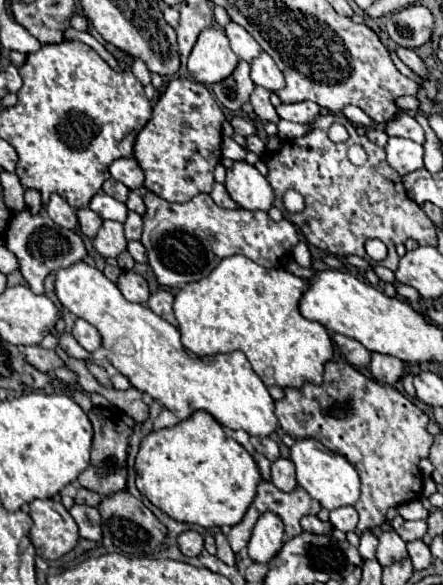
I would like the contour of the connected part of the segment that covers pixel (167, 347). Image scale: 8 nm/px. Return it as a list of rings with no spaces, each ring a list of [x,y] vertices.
[[[80,261],[72,267],[60,269],[56,273],[56,295],[64,309],[72,311],[76,317],[86,319],[90,325],[94,325],[102,337],[102,347],[108,351],[108,361],[130,379],[130,383],[138,389],[154,397],[158,403],[162,403],[168,411],[172,411],[178,419],[188,419],[194,411],[204,409],[208,411],[220,425],[228,429],[244,429],[248,435],[256,437],[268,437],[276,431],[278,419],[274,415],[274,399],[268,395],[266,385],[262,379],[252,371],[252,365],[248,363],[246,355],[242,351],[222,353],[214,355],[210,359],[194,357],[186,351],[186,347],[180,341],[180,331],[152,313],[146,305],[130,303],[120,293],[118,285],[112,283],[102,271],[96,267]]]

